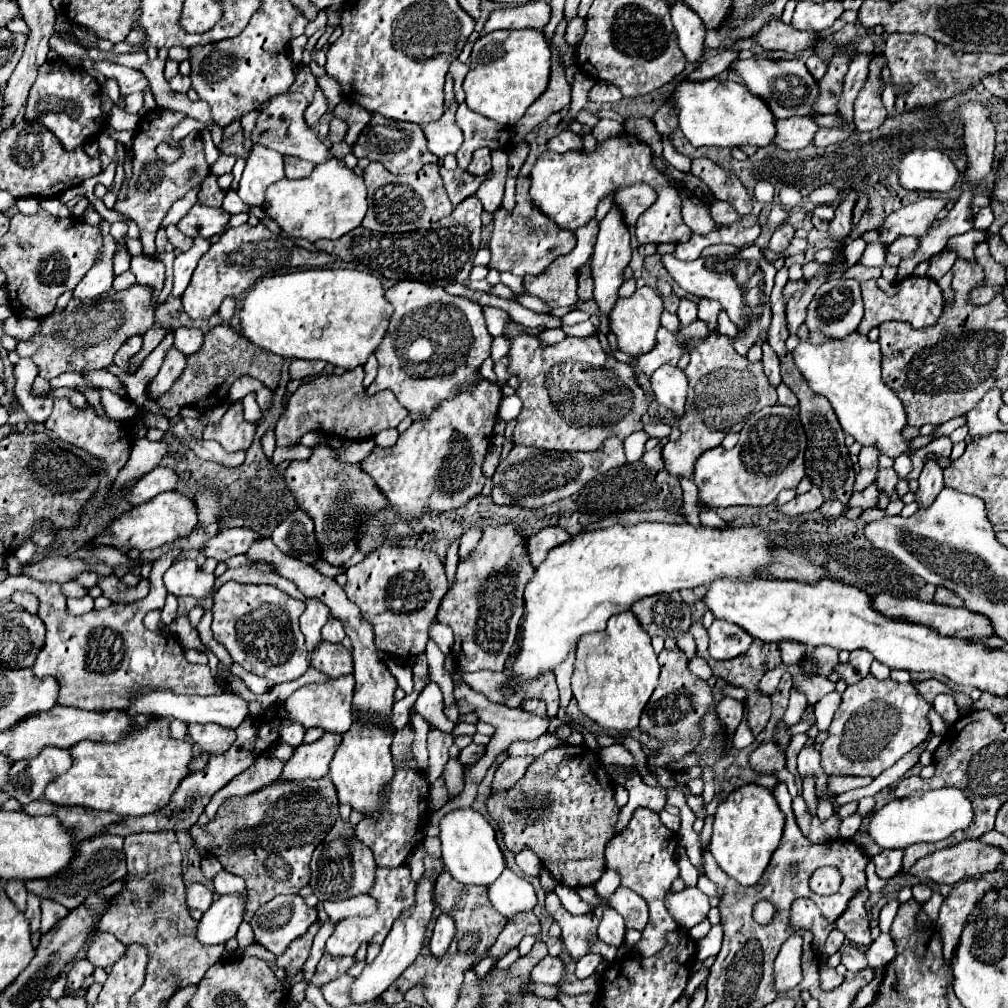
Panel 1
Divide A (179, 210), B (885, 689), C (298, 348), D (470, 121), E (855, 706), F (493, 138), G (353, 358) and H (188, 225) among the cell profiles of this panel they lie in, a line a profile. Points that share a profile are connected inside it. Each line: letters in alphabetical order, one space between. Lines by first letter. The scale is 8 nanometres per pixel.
A
B E
C G
D F
H

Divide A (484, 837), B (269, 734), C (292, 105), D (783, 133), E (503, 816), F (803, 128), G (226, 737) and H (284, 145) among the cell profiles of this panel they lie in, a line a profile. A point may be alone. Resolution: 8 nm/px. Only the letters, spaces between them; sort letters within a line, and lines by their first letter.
A
B
C H
D F
E
G

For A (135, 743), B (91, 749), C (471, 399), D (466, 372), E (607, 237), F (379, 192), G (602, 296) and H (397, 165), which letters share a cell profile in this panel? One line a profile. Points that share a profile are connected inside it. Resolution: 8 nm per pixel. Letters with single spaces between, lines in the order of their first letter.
A B
C
D
E G
F
H

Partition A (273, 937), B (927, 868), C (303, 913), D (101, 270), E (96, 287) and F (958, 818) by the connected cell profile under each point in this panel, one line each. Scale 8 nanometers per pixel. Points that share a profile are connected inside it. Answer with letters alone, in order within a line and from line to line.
A C
B
D E
F

